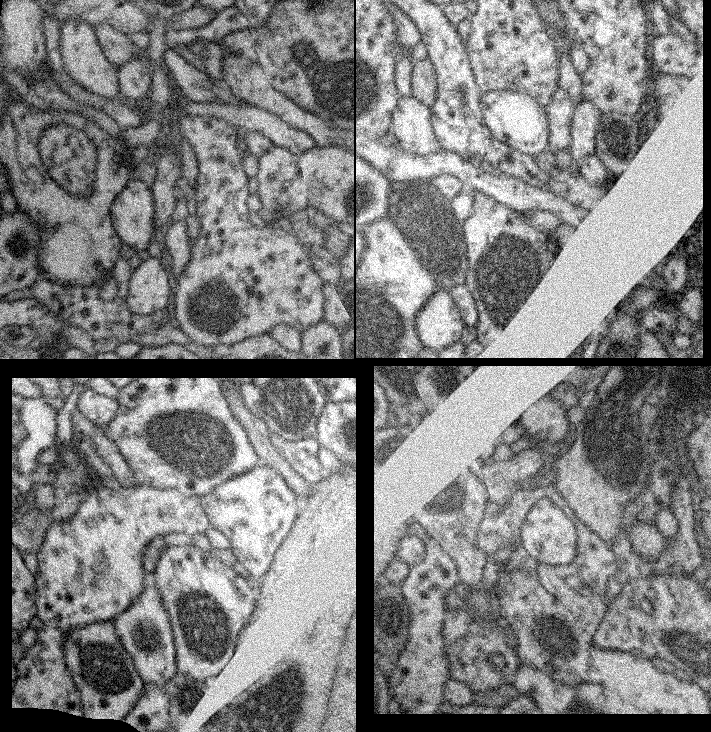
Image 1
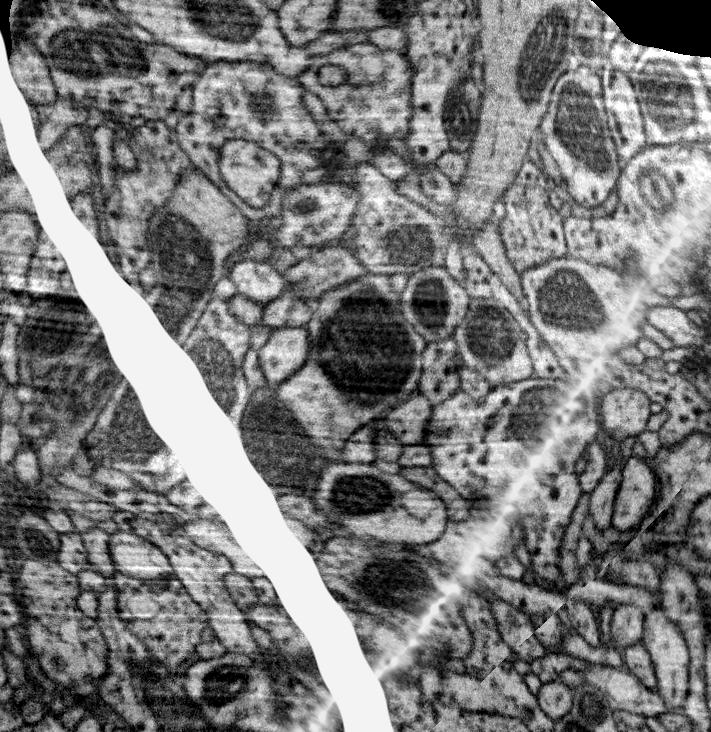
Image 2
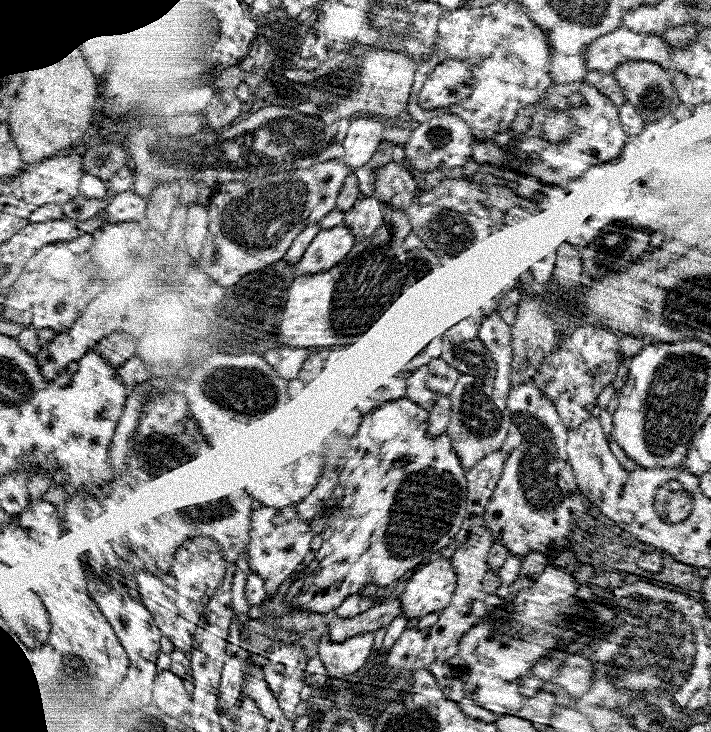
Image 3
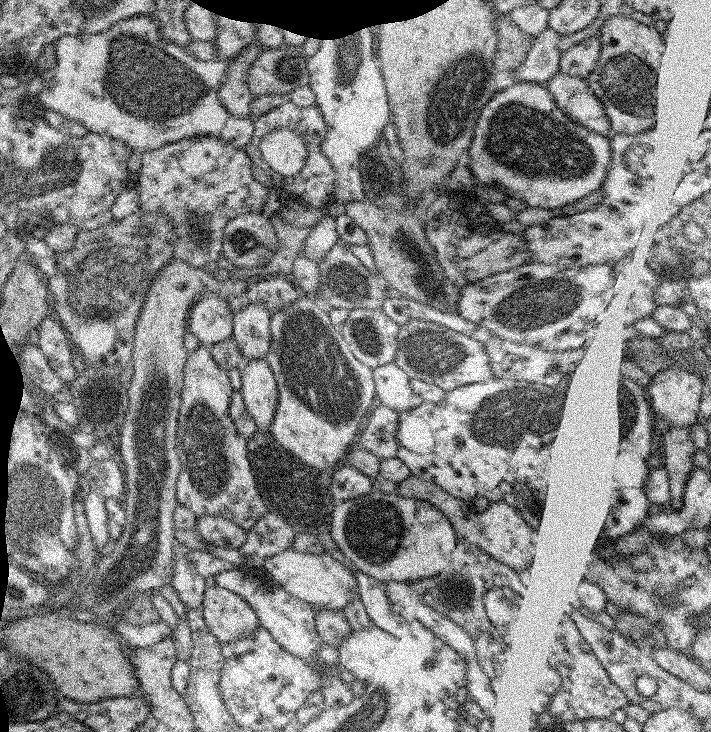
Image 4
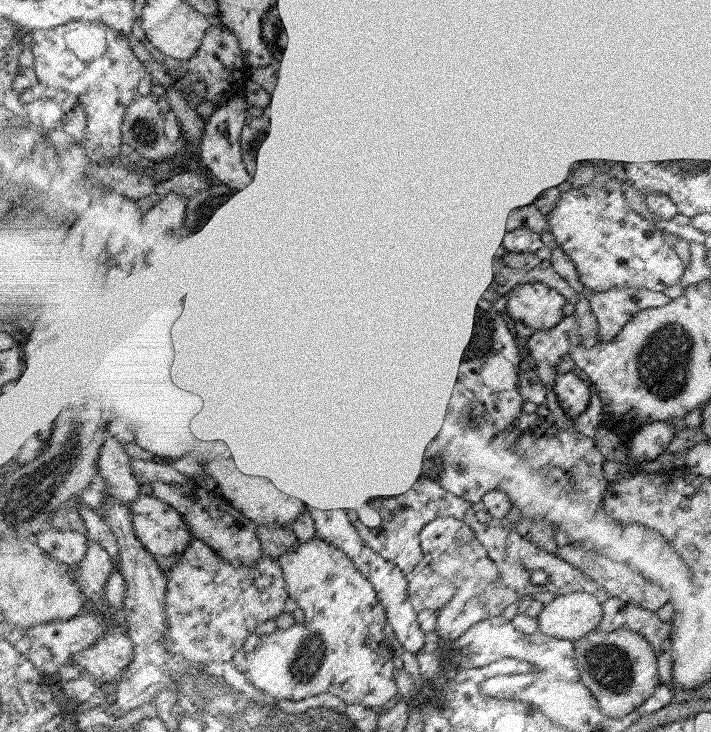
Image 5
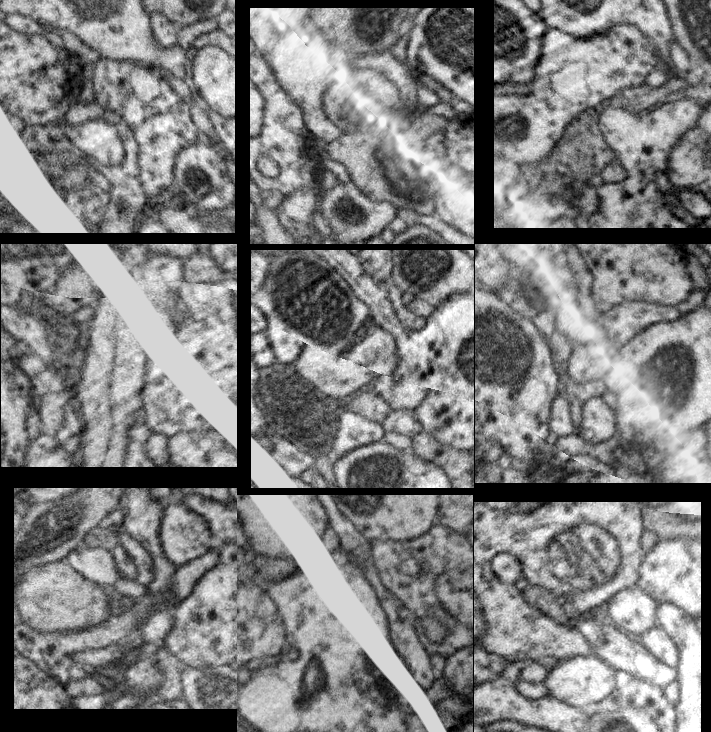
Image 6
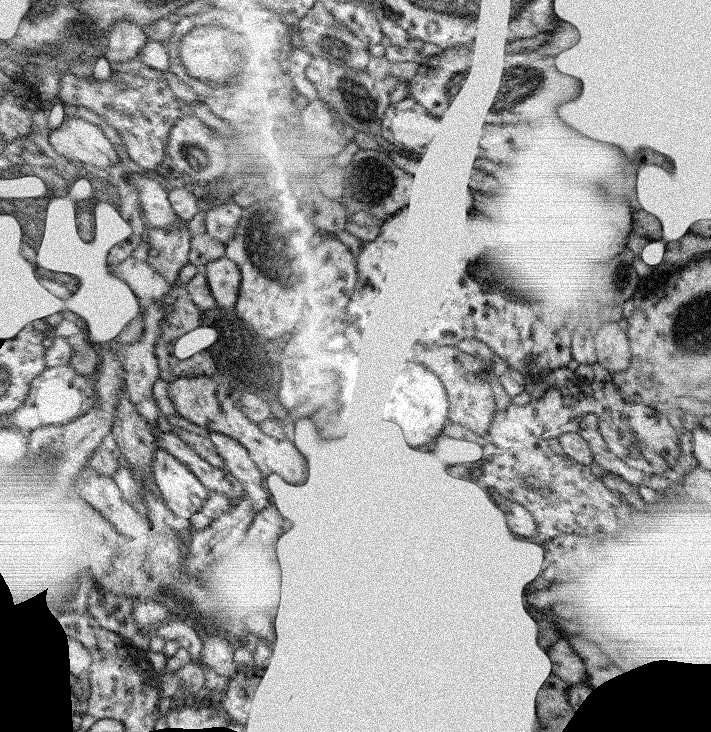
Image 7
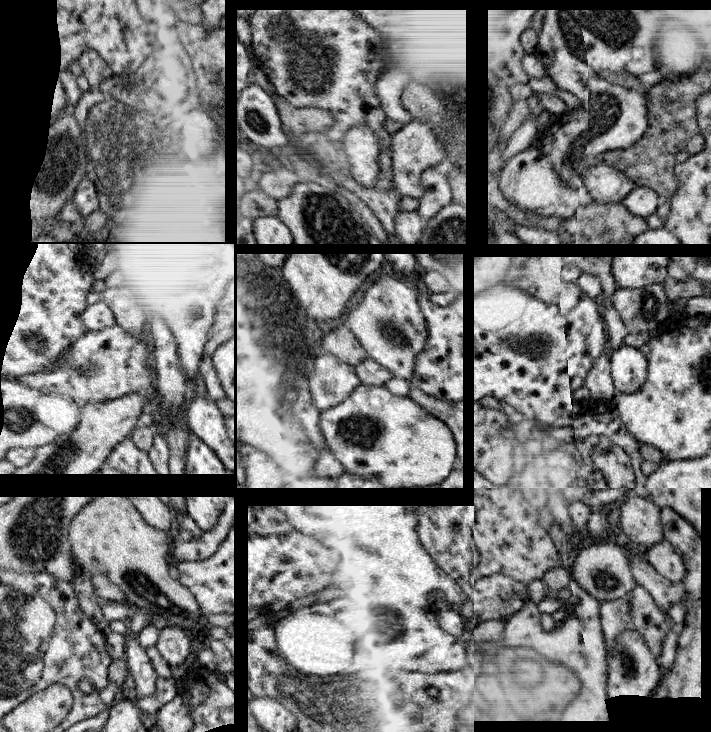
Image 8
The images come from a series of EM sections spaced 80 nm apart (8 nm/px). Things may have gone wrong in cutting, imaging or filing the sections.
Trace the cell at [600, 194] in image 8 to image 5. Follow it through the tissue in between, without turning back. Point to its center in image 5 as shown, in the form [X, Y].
[526, 217]

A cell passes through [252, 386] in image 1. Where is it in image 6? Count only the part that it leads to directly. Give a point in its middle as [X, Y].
[422, 260]

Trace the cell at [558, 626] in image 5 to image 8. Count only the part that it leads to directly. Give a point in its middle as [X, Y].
[606, 571]

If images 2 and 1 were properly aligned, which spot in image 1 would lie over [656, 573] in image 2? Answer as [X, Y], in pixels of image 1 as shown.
[110, 120]

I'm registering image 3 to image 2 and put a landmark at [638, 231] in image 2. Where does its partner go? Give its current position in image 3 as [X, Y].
[629, 502]

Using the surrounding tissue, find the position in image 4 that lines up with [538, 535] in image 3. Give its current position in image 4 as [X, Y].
[650, 287]

